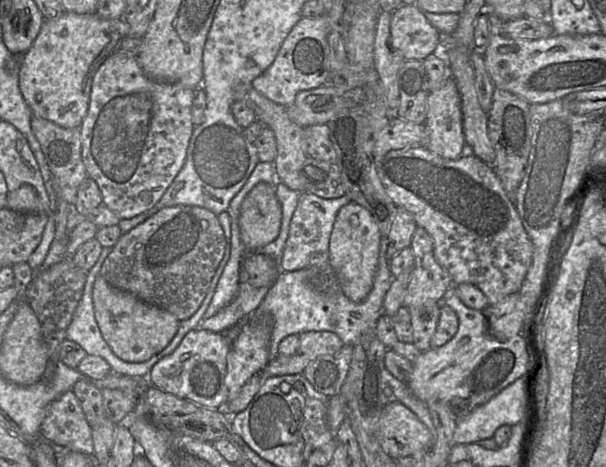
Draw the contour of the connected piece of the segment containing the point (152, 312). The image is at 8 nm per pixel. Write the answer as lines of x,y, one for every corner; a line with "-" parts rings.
103,277
95,279
92,300
98,328
105,342
120,360
143,363
161,352
176,334
179,322
171,313
147,304
133,294
111,286

